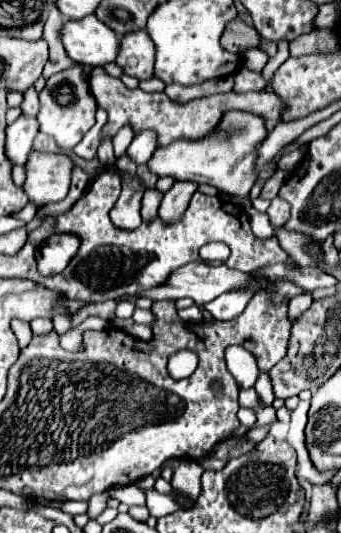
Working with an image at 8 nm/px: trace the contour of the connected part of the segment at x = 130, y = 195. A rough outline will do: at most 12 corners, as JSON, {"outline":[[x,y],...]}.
{"outline":[[124,174],[122,194],[110,212],[120,230],[138,228],[144,188]]}

